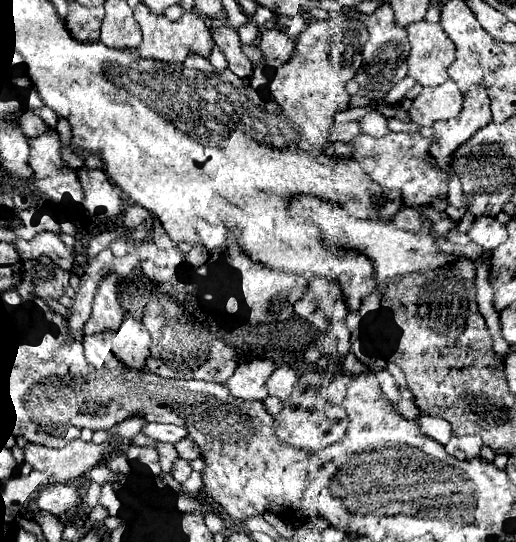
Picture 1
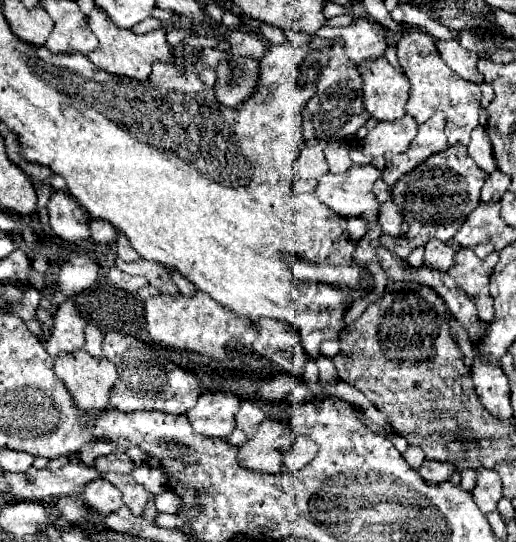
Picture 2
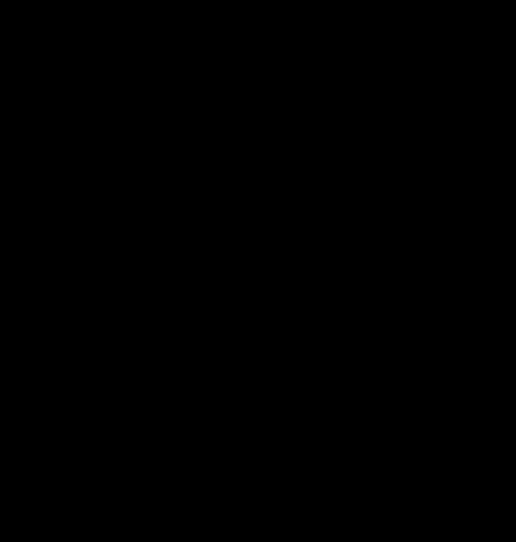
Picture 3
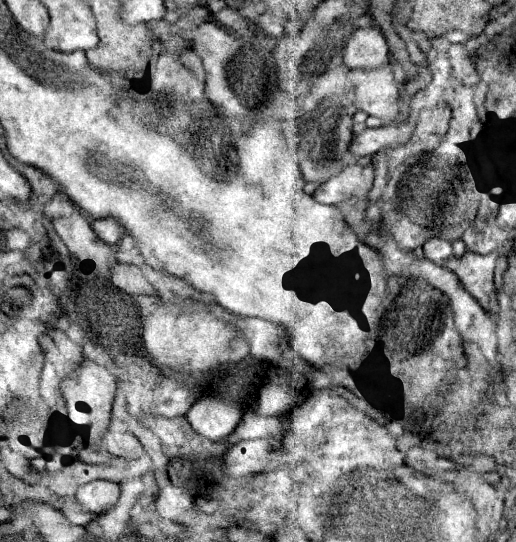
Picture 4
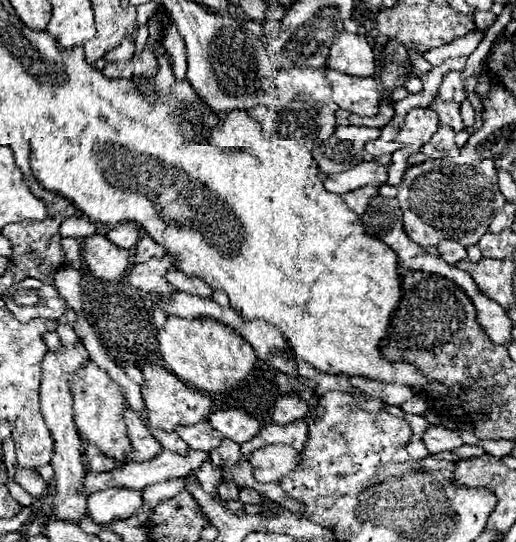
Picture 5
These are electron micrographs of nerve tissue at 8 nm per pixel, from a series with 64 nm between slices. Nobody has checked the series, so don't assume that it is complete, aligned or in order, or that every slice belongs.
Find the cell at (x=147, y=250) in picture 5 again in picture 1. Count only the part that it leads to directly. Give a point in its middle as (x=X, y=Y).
(x=160, y=239)

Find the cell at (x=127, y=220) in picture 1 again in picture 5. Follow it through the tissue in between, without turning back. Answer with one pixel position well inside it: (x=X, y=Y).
(x=127, y=235)

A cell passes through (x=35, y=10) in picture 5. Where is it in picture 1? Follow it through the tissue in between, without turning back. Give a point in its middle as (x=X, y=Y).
(x=86, y=24)

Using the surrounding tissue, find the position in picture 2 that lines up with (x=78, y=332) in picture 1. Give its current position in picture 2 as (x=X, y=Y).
(x=44, y=345)

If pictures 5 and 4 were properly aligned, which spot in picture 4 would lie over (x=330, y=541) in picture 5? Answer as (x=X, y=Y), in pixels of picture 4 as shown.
(x=303, y=540)

